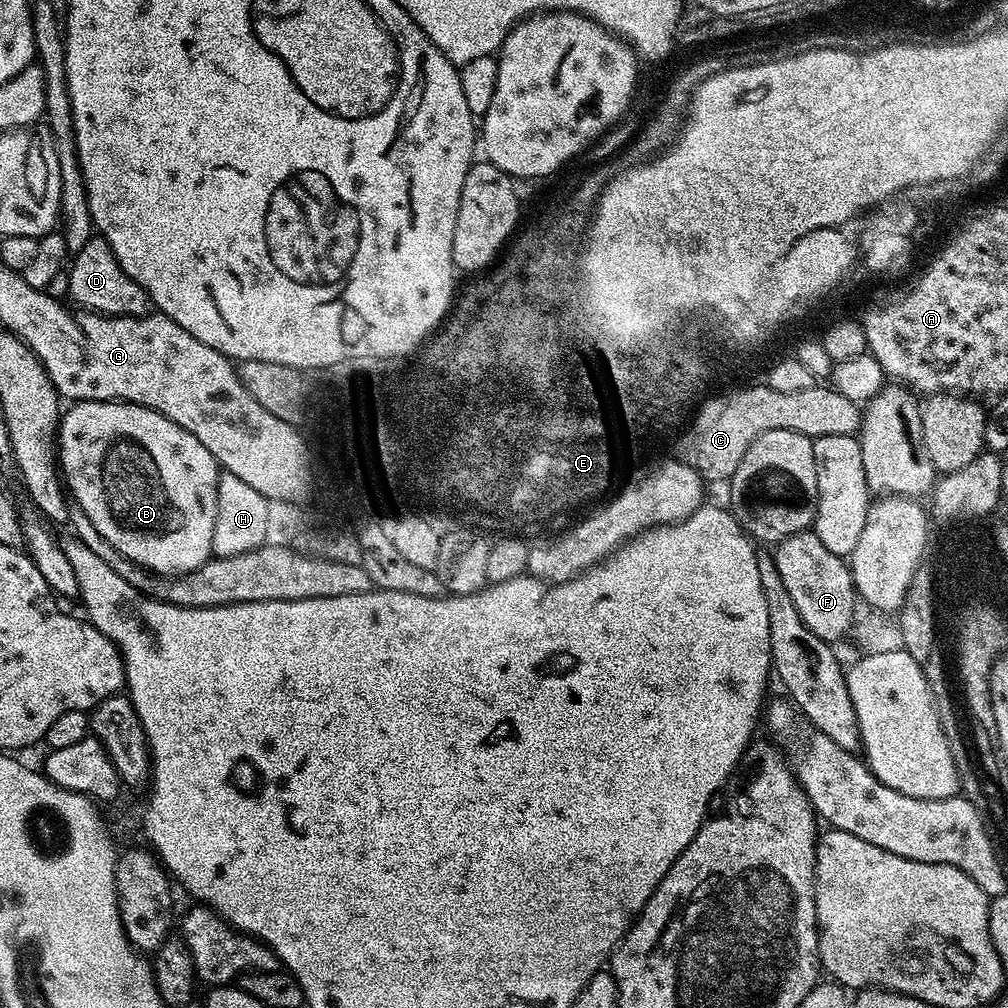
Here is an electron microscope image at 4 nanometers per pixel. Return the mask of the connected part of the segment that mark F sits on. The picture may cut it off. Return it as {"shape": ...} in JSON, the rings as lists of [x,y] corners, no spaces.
{"shape":[[[812,530],[787,536],[786,539],[775,545],[774,555],[778,574],[782,574],[782,582],[785,583],[786,590],[789,591],[790,598],[794,602],[794,607],[798,609],[804,625],[818,638],[829,642],[843,641],[843,636],[847,637],[853,631],[854,606],[858,599],[849,561],[838,554],[830,554],[830,550],[826,550],[826,546],[822,546],[822,538],[818,538],[815,531]]]}

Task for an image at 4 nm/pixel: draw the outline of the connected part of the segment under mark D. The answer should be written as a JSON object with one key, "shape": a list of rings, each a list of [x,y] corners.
{"shape":[[[93,234],[90,242],[86,242],[82,250],[74,253],[67,274],[67,299],[73,300],[71,303],[77,309],[99,312],[102,316],[146,316],[153,311],[152,300],[146,290],[142,290],[142,286],[138,286],[138,282],[134,282],[126,270],[122,270],[114,250],[110,250],[110,246],[99,234]]]}

